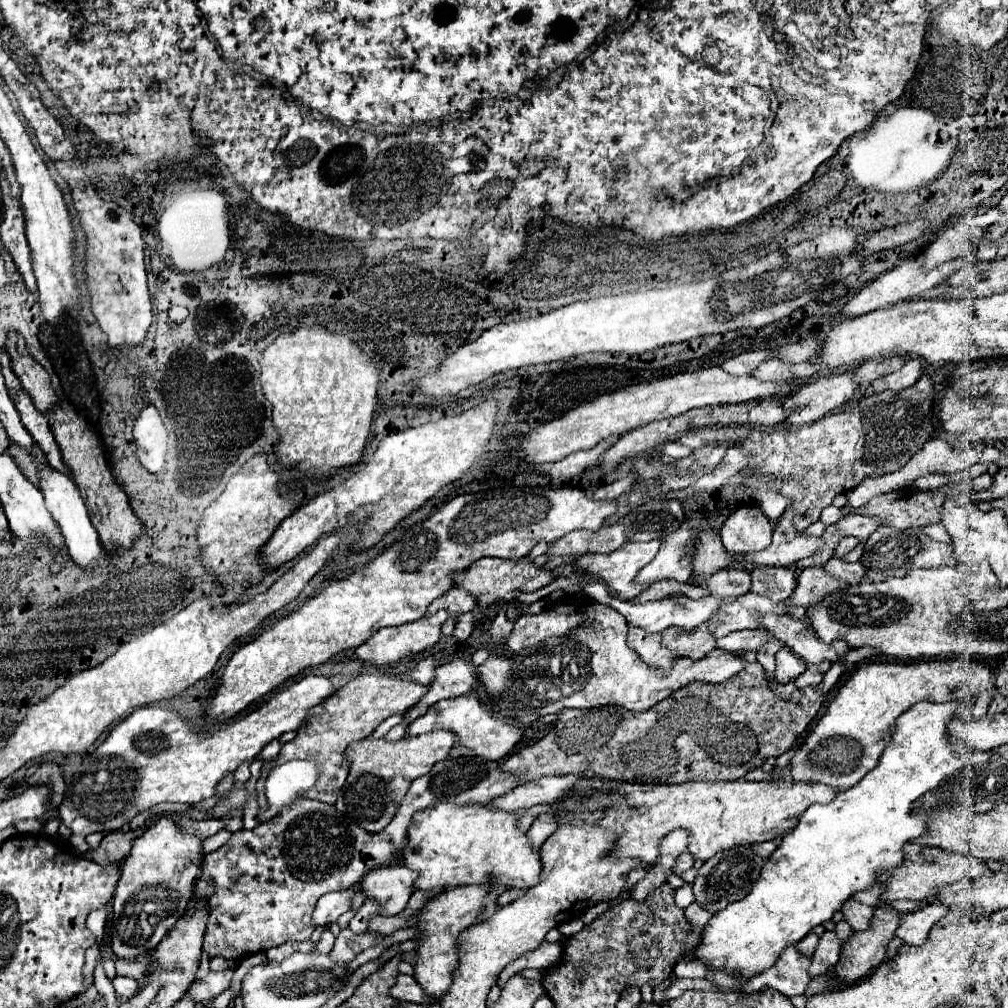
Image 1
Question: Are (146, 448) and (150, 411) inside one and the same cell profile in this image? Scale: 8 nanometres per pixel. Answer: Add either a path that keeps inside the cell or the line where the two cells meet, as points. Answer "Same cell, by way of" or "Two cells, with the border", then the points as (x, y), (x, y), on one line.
Same cell, by way of (144, 430)

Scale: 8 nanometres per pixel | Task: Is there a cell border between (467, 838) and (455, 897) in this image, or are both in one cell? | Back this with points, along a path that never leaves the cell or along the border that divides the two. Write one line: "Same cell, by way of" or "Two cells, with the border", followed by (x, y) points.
Two cells, with the border (448, 887), (459, 887), (464, 885), (487, 885), (489, 887), (489, 895), (486, 902), (488, 912)

